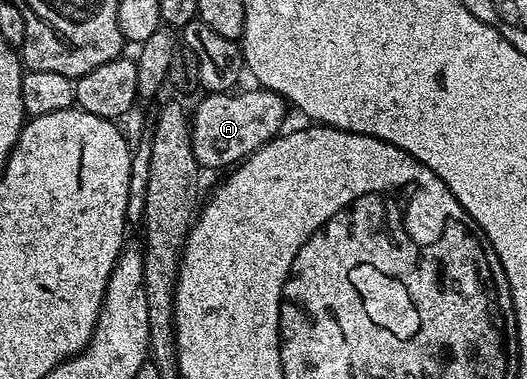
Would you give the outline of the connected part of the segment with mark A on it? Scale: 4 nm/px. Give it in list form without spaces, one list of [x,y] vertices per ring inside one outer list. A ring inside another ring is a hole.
[[[253,90],[207,94],[207,99],[200,100],[198,108],[192,111],[190,138],[193,141],[194,156],[201,168],[231,168],[269,143],[287,126],[286,100],[274,91]]]

